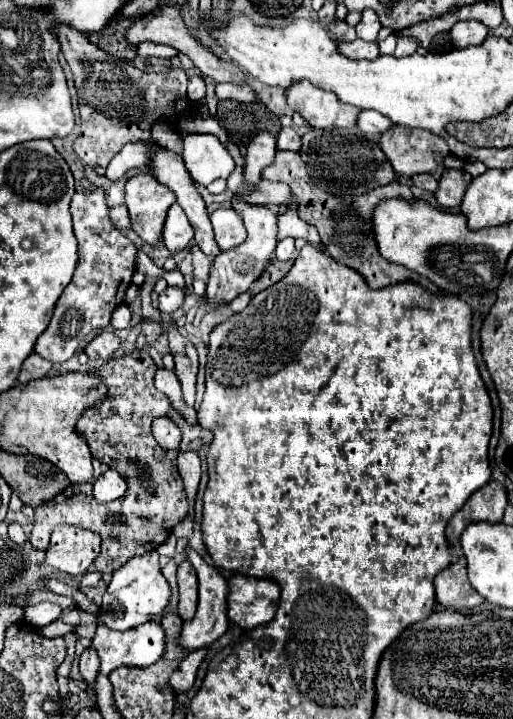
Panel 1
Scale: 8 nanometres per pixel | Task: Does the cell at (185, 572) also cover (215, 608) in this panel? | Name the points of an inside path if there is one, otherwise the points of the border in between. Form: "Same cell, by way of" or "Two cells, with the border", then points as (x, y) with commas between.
Two cells, with the border (187, 561), (191, 562), (191, 565), (193, 565), (193, 567), (195, 568), (198, 579), (198, 603), (195, 614), (191, 619)

